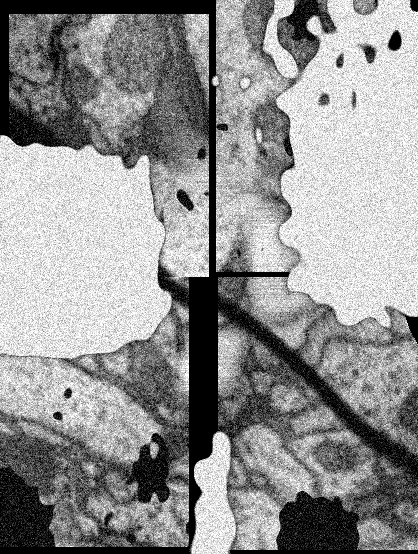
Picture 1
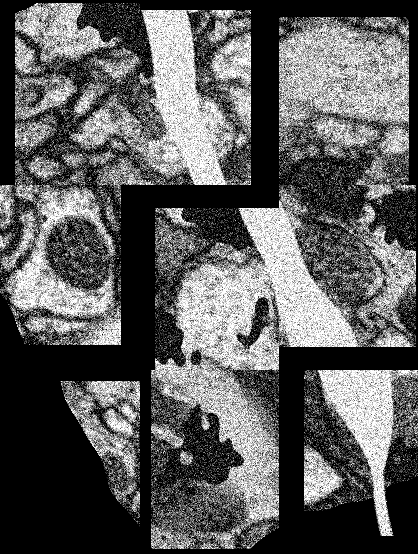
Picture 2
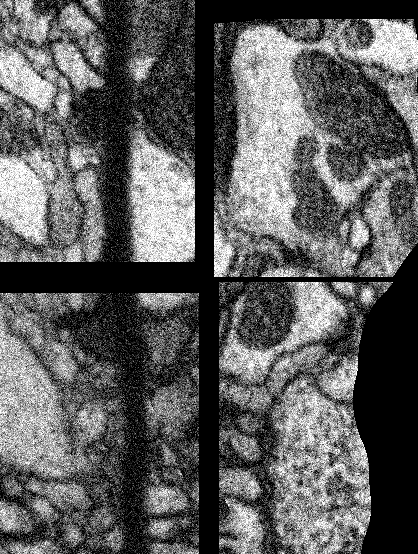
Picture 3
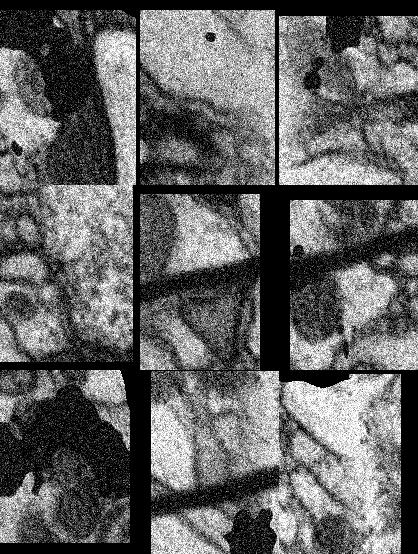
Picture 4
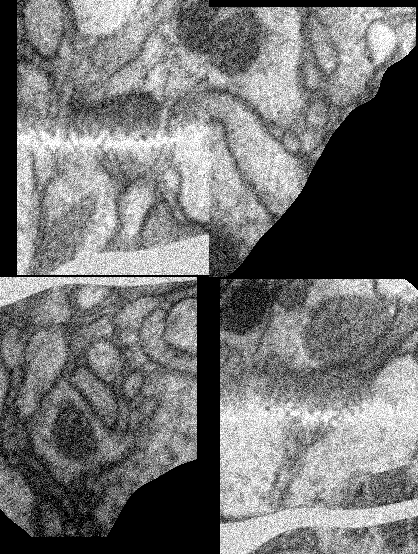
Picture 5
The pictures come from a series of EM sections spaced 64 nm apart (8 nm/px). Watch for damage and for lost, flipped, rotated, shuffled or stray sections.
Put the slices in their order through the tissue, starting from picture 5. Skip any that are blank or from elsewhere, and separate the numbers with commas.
5, 1, 4, 2, 3

